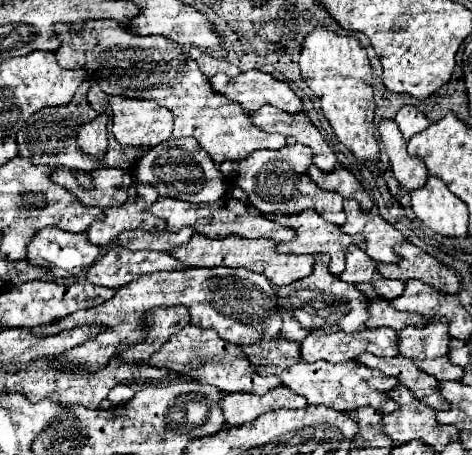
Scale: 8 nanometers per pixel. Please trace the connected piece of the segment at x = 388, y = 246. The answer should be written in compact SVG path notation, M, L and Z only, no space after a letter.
M345 199L345 213L347 213L347 223L341 225L341 229L351 235L361 233L367 239L365 251L371 259L379 263L393 263L401 259L397 257L397 253L393 253L395 245L401 245L401 241L405 241L399 229L395 229L377 213L361 211L357 201L353 199Z

